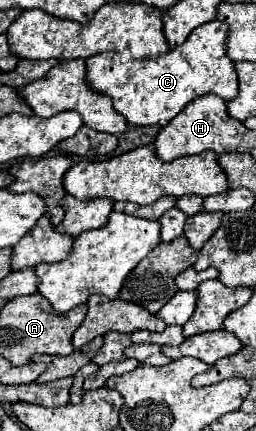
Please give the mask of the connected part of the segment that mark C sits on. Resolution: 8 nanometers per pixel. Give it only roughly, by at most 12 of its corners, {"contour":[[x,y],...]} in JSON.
{"contour":[[226,24],[160,58],[86,60],[86,80],[130,124],[166,124],[190,100],[238,96]]}

